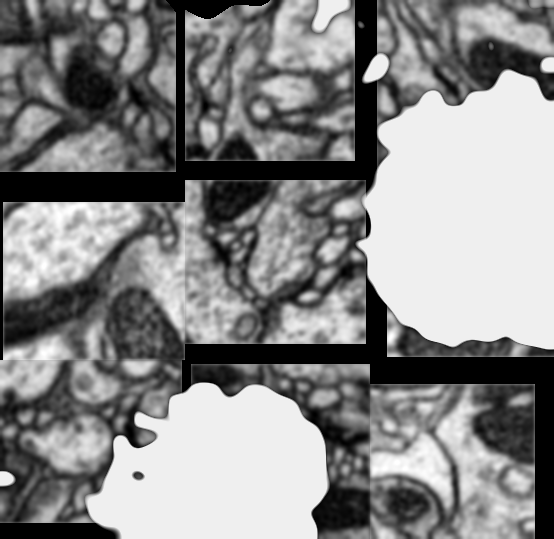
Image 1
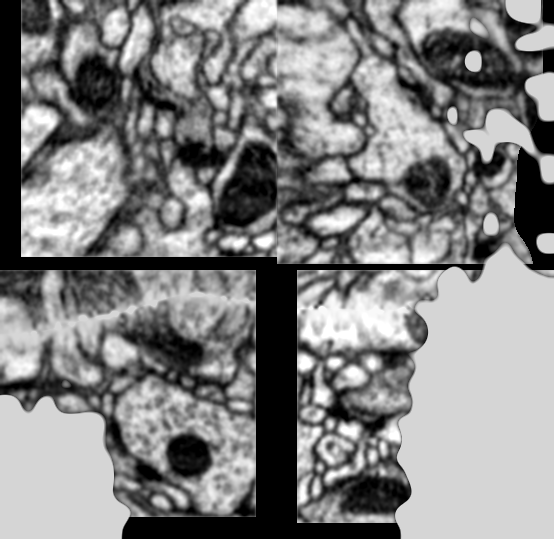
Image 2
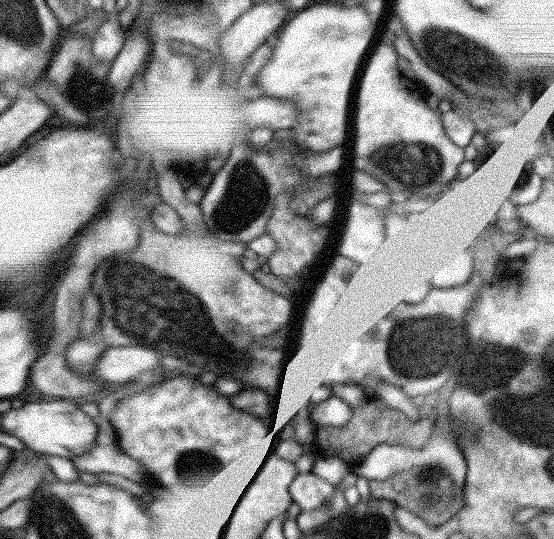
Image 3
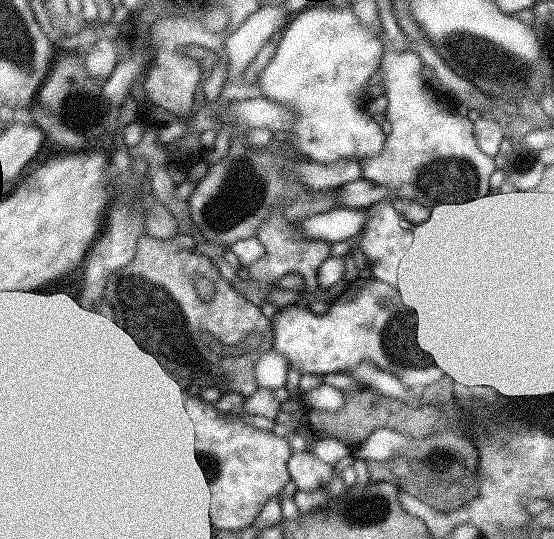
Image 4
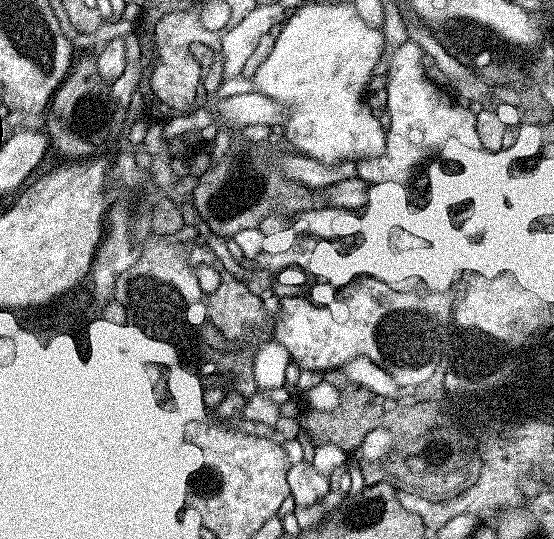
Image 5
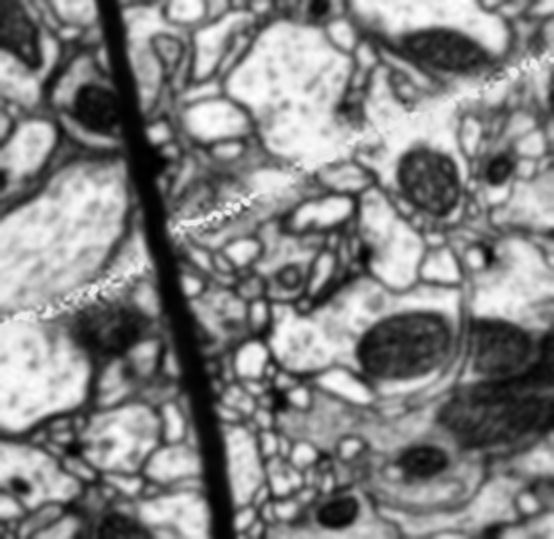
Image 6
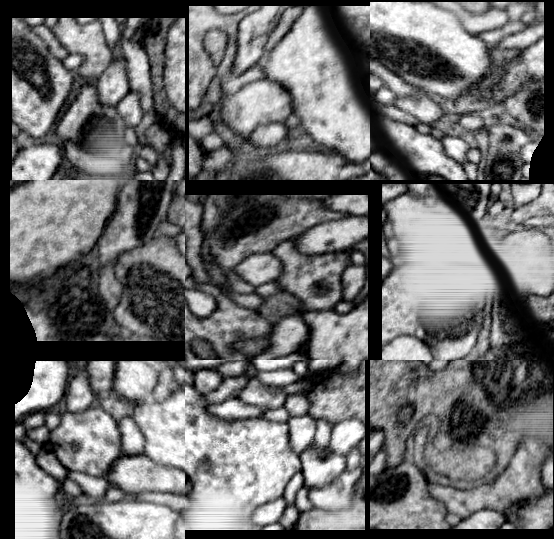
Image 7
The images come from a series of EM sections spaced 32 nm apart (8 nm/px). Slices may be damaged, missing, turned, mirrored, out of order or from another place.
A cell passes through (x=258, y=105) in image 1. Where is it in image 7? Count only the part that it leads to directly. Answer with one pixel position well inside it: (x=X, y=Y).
(x=265, y=136)

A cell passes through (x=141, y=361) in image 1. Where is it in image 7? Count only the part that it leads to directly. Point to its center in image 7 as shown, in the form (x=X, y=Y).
(x=135, y=378)

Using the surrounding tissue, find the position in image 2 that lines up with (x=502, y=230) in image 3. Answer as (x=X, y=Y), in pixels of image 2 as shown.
(x=473, y=213)

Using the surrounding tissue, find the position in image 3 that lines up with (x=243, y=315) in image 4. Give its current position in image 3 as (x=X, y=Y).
(x=274, y=307)

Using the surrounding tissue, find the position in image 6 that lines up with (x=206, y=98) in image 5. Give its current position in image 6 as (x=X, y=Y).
(x=173, y=102)

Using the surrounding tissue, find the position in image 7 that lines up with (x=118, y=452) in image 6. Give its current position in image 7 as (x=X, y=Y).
(x=86, y=455)

